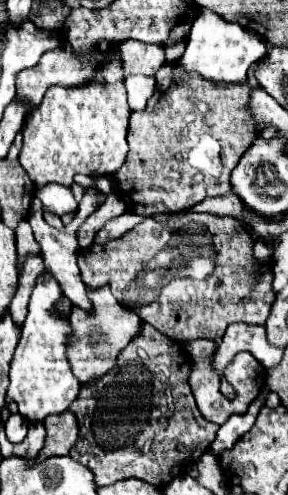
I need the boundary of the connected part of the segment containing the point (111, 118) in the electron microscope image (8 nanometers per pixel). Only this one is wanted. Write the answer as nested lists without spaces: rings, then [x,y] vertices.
[[[110,56],[98,68],[98,76],[86,86],[60,88],[52,86],[38,108],[30,112],[22,126],[24,146],[20,152],[20,164],[34,180],[38,188],[42,184],[58,182],[72,186],[76,174],[86,176],[112,176],[126,160],[130,108],[124,87],[122,60]]]

